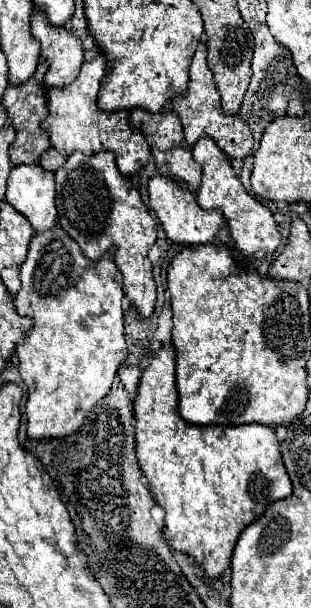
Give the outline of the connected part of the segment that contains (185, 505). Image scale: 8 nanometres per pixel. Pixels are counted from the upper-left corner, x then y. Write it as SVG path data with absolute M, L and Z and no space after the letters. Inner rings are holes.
M168 342L158 352L150 354L144 362L144 370L138 384L138 394L134 398L134 418L136 418L136 458L150 482L150 490L156 496L158 506L166 510L164 536L170 548L194 556L194 560L204 568L210 578L218 578L230 566L232 550L236 546L242 530L258 520L266 506L278 498L288 498L292 494L292 482L282 464L280 444L274 430L262 424L242 424L242 426L196 426L186 422L178 412L178 392L174 380L174 358L176 350Z

